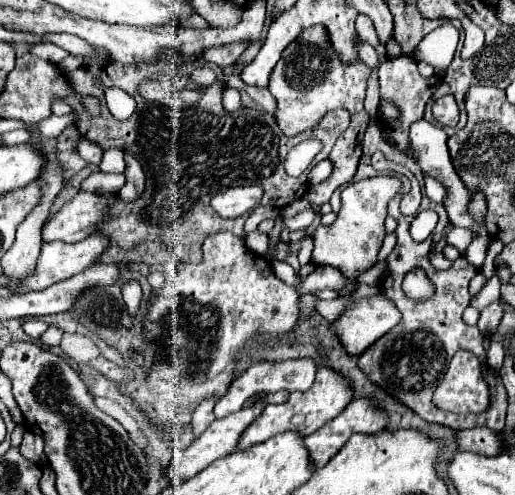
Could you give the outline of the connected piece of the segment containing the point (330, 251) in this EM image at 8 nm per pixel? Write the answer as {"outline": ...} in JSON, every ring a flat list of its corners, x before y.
{"outline":[[374,177,364,179,358,183,350,183,342,189,342,207,338,211,338,217,332,225,320,225,314,233,314,251,312,251,312,263,314,265,330,265,336,267,352,285,338,289,336,293,342,297,352,297,356,291,356,279,360,273,370,269,378,261,378,251,382,247,382,239,386,235,384,231,384,219,386,219,386,207,388,201,398,193,400,181,394,177]]}

